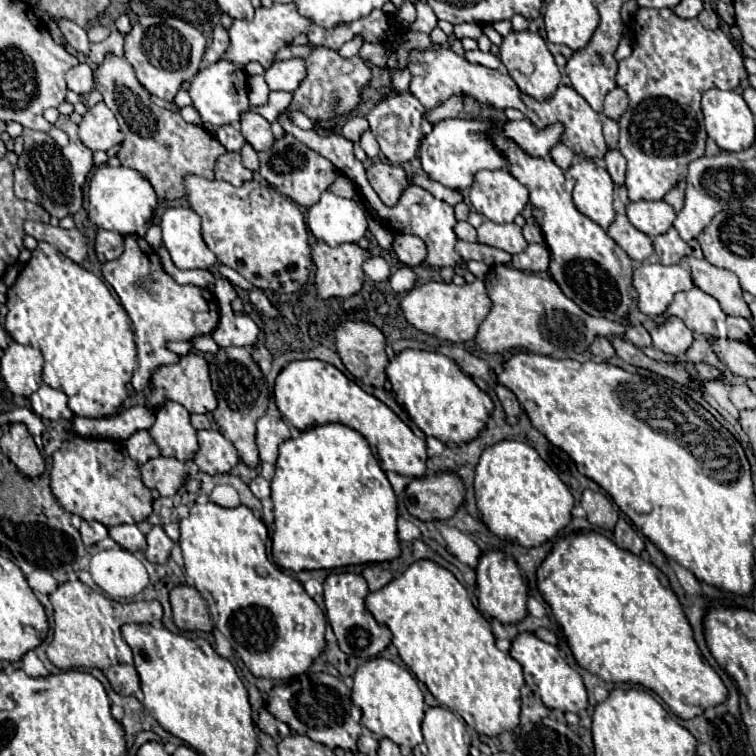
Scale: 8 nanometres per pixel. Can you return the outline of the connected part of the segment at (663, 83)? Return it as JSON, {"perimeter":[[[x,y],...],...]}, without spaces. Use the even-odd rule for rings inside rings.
{"perimeter":[[[640,9],[632,23],[634,43],[632,55],[618,63],[616,83],[622,87],[628,97],[628,109],[618,119],[620,123],[620,143],[618,149],[628,161],[626,169],[626,189],[630,201],[660,201],[680,179],[686,177],[688,165],[694,159],[704,155],[706,129],[704,117],[700,111],[702,91],[712,87],[722,87],[726,91],[740,85],[740,77],[746,75],[742,65],[742,53],[734,41],[722,31],[708,31],[700,25],[698,19],[680,19],[672,9]]]}

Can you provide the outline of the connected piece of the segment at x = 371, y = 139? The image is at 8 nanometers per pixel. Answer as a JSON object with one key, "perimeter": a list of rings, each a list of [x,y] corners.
{"perimeter":[[[370,131],[362,133],[362,137],[360,137],[360,147],[366,151],[366,155],[368,155],[370,159],[378,159],[380,147],[378,147],[378,143],[376,143],[376,137],[374,137]]]}

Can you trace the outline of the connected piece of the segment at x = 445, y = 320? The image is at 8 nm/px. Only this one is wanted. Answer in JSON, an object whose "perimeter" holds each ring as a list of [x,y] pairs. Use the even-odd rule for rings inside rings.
{"perimeter":[[[476,279],[474,283],[466,283],[462,287],[454,283],[444,283],[444,281],[430,281],[410,289],[402,297],[400,309],[404,311],[406,321],[414,325],[418,331],[424,331],[444,341],[460,343],[460,341],[470,341],[476,337],[480,323],[490,311],[490,299],[480,279]]]}

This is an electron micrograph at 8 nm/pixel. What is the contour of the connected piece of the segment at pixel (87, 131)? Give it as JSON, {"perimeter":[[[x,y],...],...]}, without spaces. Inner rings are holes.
{"perimeter":[[[104,103],[88,109],[88,113],[82,117],[78,135],[80,141],[92,151],[108,151],[124,139],[114,113]]]}

